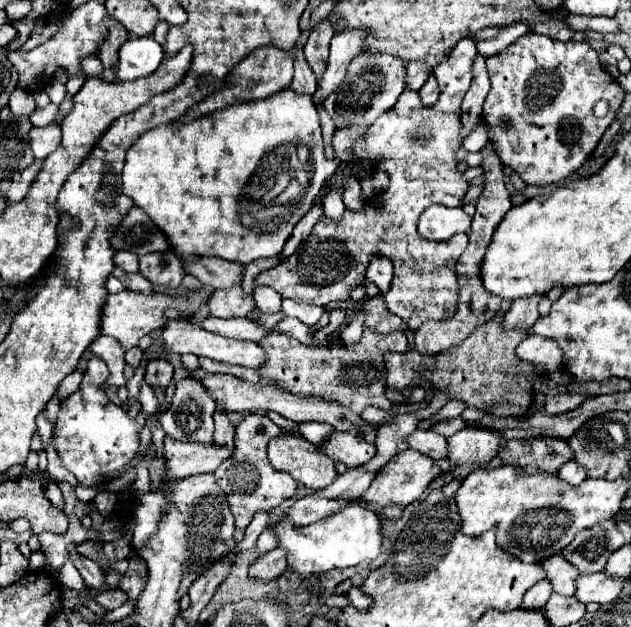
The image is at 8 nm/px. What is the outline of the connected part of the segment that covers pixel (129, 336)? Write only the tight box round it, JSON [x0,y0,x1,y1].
[100,287,210,351]

